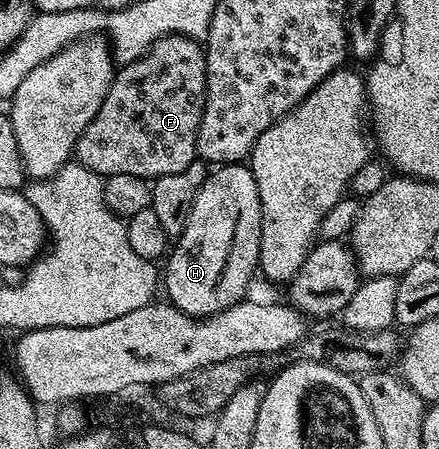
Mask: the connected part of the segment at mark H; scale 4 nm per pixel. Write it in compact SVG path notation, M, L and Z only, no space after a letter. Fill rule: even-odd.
M242 162L215 167L207 175L204 186L200 186L200 194L196 194L196 202L192 202L188 222L181 234L173 241L165 257L165 299L184 314L195 318L214 316L218 312L228 310L228 306L239 304L242 300L247 299L246 287L249 286L254 272L256 276L259 271L258 255L260 254L261 237L260 190L256 190L256 178L252 178L252 170Z

